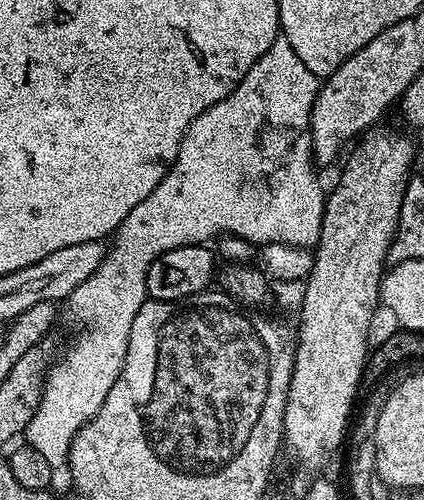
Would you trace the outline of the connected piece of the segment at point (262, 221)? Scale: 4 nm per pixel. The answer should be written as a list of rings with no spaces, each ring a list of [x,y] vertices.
[[[279,38],[271,50],[247,70],[243,82],[239,82],[227,98],[215,102],[215,106],[194,118],[185,131],[177,161],[169,167],[169,173],[155,190],[151,190],[151,194],[147,194],[147,198],[143,198],[143,202],[139,202],[139,206],[135,206],[135,210],[131,210],[131,214],[127,214],[127,218],[123,218],[112,237],[113,248],[111,244],[95,274],[91,274],[83,286],[75,286],[67,307],[74,326],[81,333],[74,338],[65,357],[62,360],[60,357],[50,367],[39,406],[23,433],[24,443],[39,450],[40,456],[47,458],[54,470],[68,461],[69,447],[77,437],[77,431],[103,406],[111,386],[115,386],[115,378],[119,378],[127,354],[131,322],[135,322],[139,306],[143,306],[147,299],[145,279],[151,261],[164,252],[188,244],[208,245],[209,239],[220,232],[250,240],[256,246],[290,244],[312,249],[316,245],[326,198],[313,173],[315,164],[309,138],[309,119],[318,87],[319,78],[299,62],[299,54],[291,50],[289,43]]]

